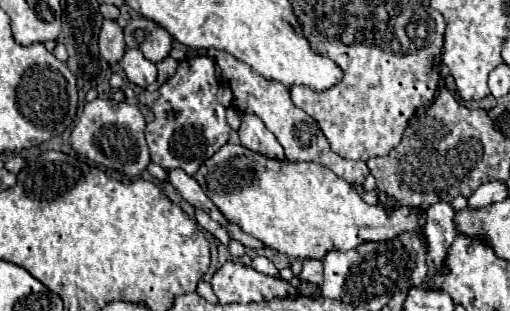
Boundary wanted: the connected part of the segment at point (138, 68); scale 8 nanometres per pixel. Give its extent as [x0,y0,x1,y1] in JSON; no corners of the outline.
[121,48,157,88]

